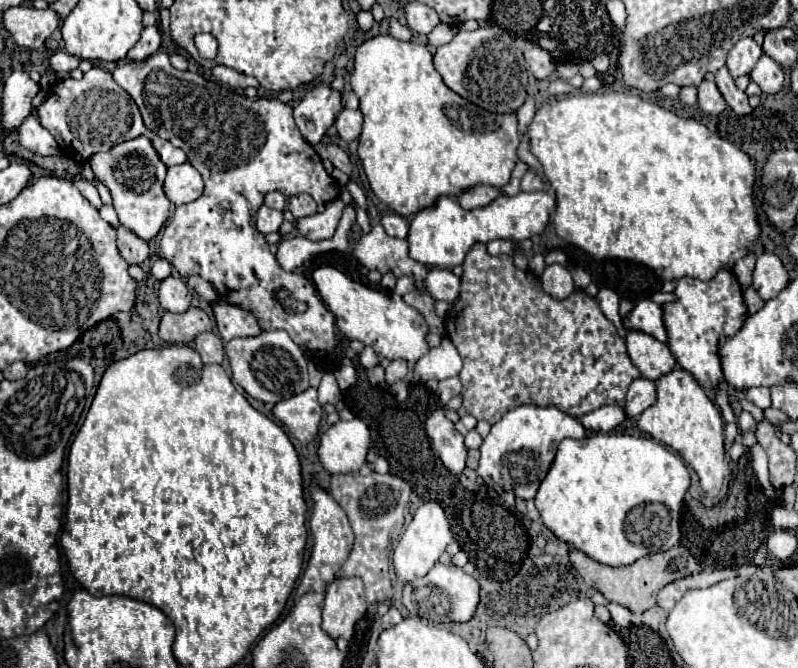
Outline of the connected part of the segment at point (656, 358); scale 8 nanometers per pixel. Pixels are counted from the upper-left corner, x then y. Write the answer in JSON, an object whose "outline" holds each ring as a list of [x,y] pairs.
{"outline":[[[628,331],[626,347],[632,363],[638,367],[642,377],[650,381],[658,381],[676,367],[676,361],[666,343],[656,341],[652,335],[642,331]]]}

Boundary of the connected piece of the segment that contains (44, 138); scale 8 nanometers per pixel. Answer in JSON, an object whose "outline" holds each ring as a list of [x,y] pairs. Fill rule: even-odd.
{"outline":[[[30,115],[22,127],[18,129],[18,139],[20,145],[38,153],[38,155],[54,155],[54,137],[38,123],[38,119],[34,115]]]}

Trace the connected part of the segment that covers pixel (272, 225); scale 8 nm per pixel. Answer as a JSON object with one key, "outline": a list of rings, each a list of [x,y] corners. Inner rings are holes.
{"outline":[[[262,205],[256,213],[256,229],[260,233],[272,233],[272,231],[278,231],[282,225],[282,211],[276,211],[276,209],[270,209],[266,205]]]}

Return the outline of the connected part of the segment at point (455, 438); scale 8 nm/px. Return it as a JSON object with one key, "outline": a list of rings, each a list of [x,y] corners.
{"outline":[[[436,409],[426,419],[426,435],[444,467],[456,475],[462,473],[468,449],[464,445],[464,437],[454,429],[454,423],[444,417],[442,409]]]}

